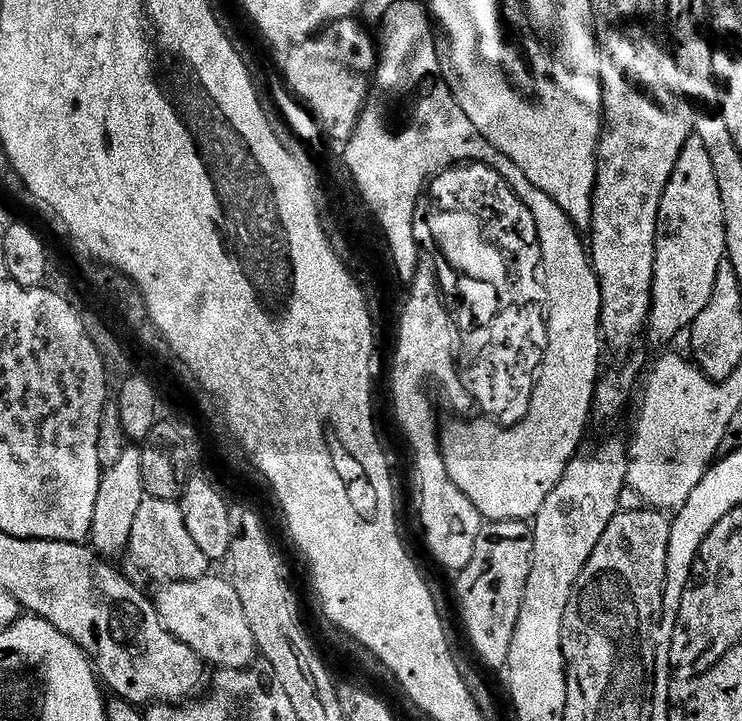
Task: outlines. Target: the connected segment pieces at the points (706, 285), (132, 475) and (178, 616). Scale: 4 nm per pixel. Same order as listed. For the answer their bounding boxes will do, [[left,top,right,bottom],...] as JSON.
[[646,135,726,348],[90,447,146,558],[154,574,257,670]]

